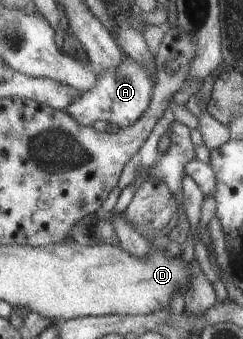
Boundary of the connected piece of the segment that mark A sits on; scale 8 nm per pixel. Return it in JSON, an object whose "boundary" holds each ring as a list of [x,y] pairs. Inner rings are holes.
{"boundary":[[[124,55],[115,67],[103,69],[95,88],[81,94],[81,97],[67,106],[66,112],[79,123],[91,127],[95,120],[112,122],[117,128],[130,126],[148,106],[153,82],[149,72],[132,57]]]}

